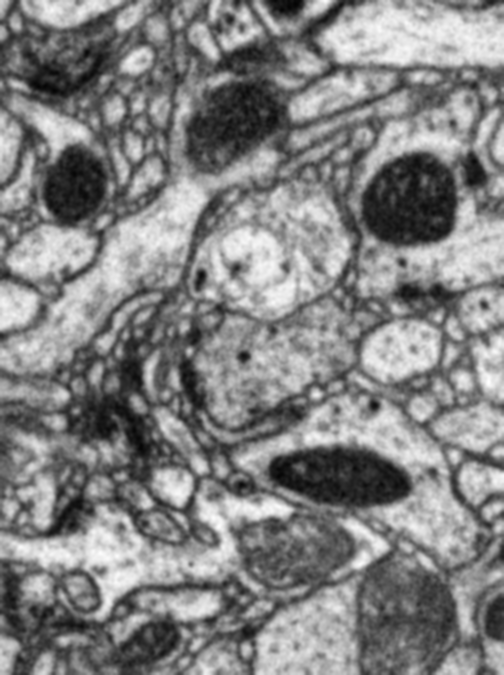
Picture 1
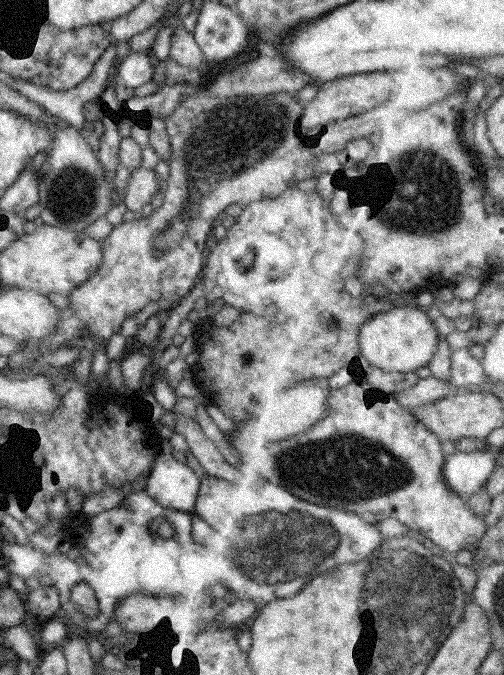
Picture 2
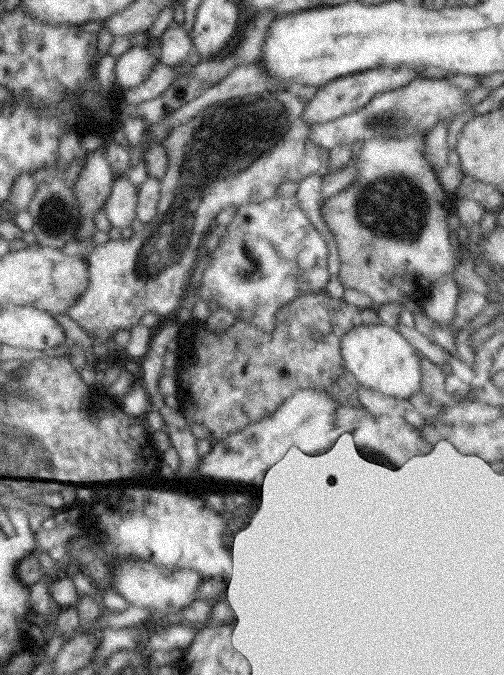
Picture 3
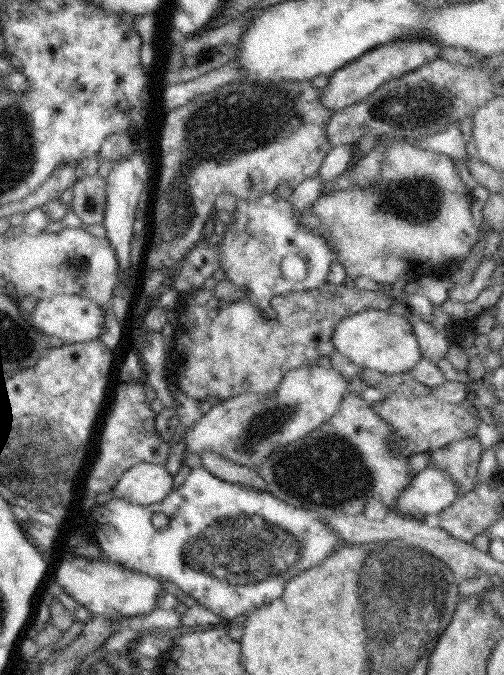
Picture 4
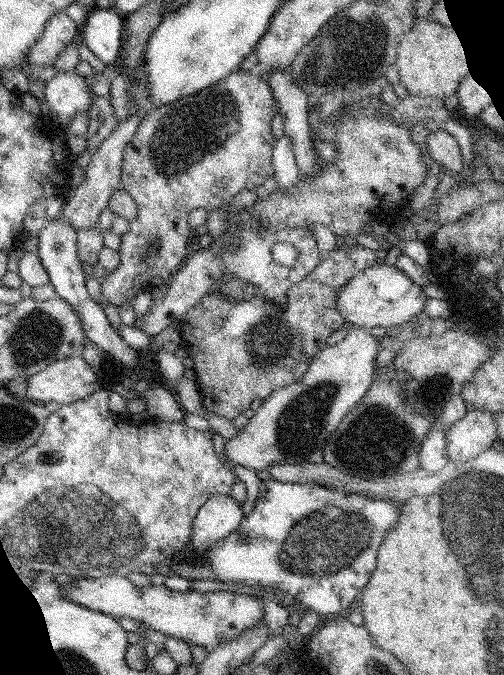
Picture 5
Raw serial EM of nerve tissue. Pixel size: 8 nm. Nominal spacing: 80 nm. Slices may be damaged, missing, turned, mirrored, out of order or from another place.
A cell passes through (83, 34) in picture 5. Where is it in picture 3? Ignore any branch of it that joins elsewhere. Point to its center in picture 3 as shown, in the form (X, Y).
(215, 21)

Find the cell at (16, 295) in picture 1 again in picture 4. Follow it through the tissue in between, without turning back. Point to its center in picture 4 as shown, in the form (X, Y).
(72, 319)

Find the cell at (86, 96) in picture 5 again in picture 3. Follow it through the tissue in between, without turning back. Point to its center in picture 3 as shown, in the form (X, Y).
(133, 66)

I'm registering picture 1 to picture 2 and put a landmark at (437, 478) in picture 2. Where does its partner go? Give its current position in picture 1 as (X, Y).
(440, 492)

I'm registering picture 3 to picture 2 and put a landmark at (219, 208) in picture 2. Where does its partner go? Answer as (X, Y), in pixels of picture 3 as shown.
(207, 216)

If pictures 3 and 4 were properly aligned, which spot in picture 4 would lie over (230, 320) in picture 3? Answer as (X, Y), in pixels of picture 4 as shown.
(229, 299)

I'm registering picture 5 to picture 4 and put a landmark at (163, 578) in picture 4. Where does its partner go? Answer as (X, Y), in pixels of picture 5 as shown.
(271, 592)

